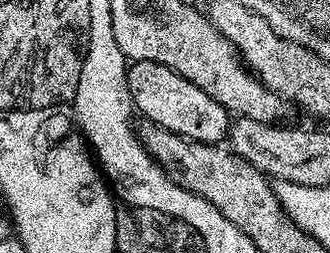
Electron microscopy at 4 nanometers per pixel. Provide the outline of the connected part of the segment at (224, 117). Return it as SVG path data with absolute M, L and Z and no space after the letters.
M136 61L127 68L126 82L130 99L135 110L143 113L152 125L172 131L189 141L199 141L205 145L217 145L227 136L232 124L231 114L212 95L204 95L196 83L184 79L176 71L155 61Z

